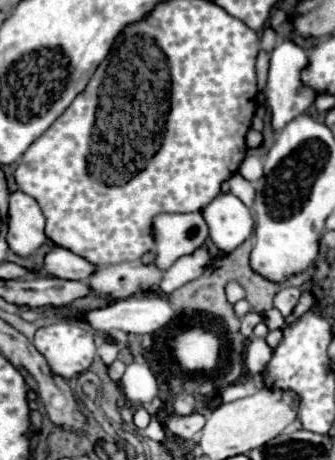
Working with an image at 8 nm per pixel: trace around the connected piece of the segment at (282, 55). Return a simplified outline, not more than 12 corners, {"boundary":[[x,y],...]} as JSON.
{"boundary":[[293,40],[271,50],[267,104],[281,130],[317,92],[301,80],[307,52]]}

